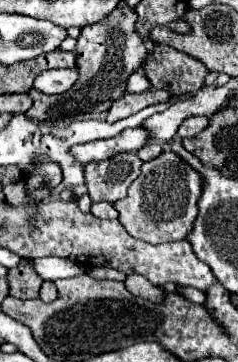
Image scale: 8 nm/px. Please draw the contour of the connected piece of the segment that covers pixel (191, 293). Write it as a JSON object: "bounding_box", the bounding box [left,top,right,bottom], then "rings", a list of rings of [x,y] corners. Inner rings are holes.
{"bounding_box":[177,286,206,304],"rings":[[[177,286],[177,292],[191,302],[206,304],[206,294],[196,288]]]}

